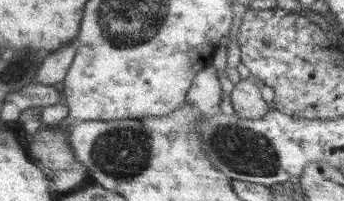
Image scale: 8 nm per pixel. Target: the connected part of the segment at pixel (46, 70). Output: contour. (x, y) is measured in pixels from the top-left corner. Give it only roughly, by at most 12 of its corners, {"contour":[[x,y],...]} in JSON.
{"contour":[[70,43],[46,55],[34,82],[61,82],[71,66],[76,47]]}

